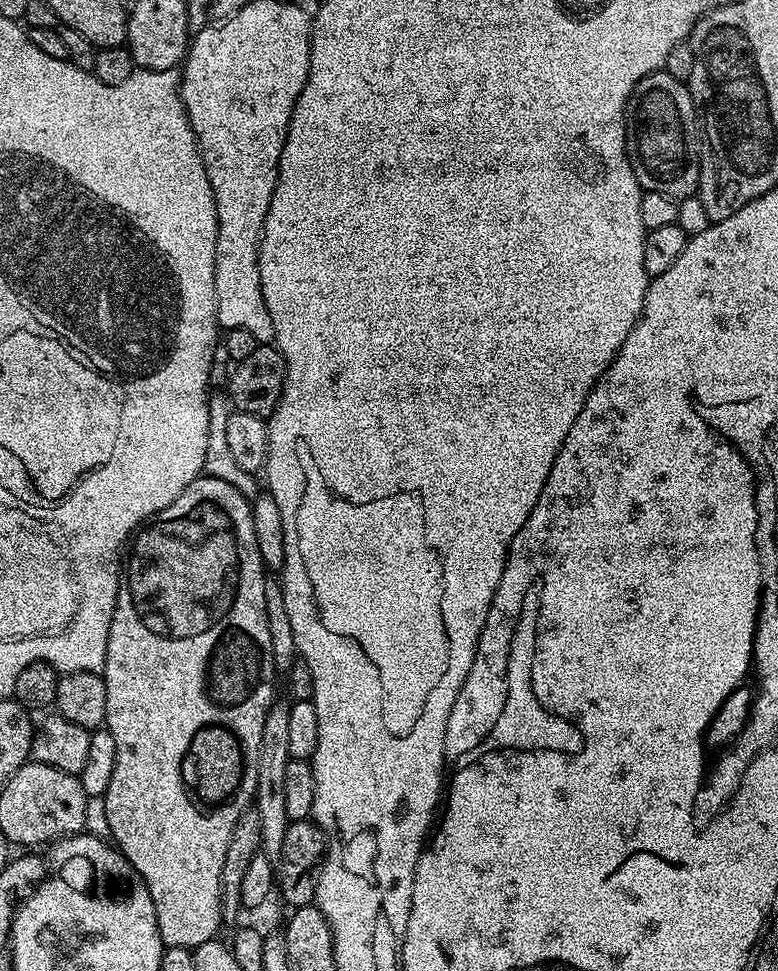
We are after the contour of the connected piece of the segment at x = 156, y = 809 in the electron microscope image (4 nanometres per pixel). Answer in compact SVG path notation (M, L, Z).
M207 474L197 476L194 482L190 482L190 486L186 486L186 490L182 490L182 494L178 494L178 498L174 498L174 502L170 502L170 506L166 506L166 510L158 510L158 514L144 521L126 548L102 669L106 686L104 724L114 734L116 751L114 775L110 778L110 786L103 798L115 847L132 863L150 890L158 934L165 948L194 950L202 946L202 942L217 939L219 932L216 931L222 928L222 862L226 859L226 846L230 846L230 834L234 834L238 818L253 807L256 798L262 726L268 708L274 701L272 683L278 679L272 660L270 628L267 626L265 577L266 569L262 554L258 554L258 538L254 534L251 503L229 482Z

